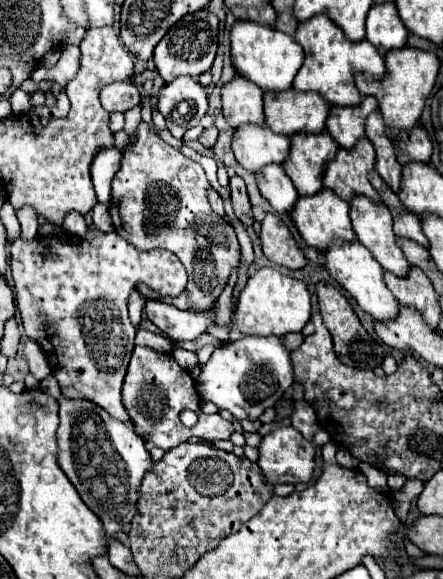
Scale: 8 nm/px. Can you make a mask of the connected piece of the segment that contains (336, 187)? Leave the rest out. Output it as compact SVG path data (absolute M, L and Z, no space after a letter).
M368 137L358 139L352 149L340 149L328 163L322 183L332 189L344 201L352 201L356 195L366 195L372 201L380 201L380 195L368 181L368 171L374 169L376 153Z

